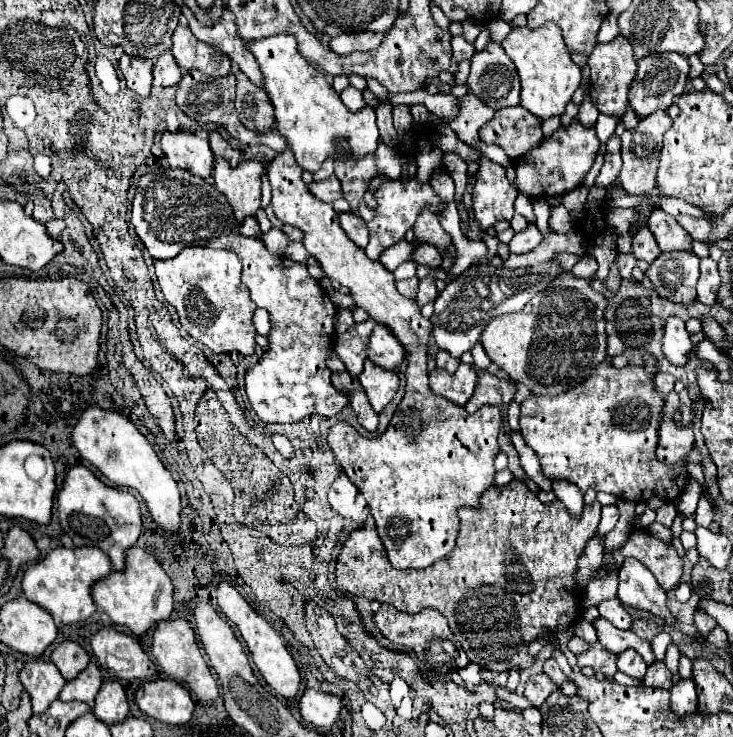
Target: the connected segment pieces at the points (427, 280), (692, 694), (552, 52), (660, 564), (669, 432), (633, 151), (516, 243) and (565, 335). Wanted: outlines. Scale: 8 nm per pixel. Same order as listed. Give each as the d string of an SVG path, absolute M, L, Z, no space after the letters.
M427 274L425 278L419 280L419 288L417 288L417 296L415 300L419 302L419 306L425 306L429 302L433 302L437 298L437 288L435 288L435 276Z
M679 680L671 688L671 706L677 714L689 714L697 710L697 692L693 680Z
M553 22L537 30L513 28L503 40L505 54L515 62L521 80L521 106L537 118L563 116L565 106L571 102L573 92L581 82L581 68L575 64L561 38L561 28Z
M635 528L631 536L627 538L625 546L611 550L613 556L613 568L619 570L625 558L637 558L641 564L645 564L657 578L657 582L663 586L665 592L673 590L681 578L683 572L683 560L675 552L673 546L667 546L657 536L651 536L643 528Z
M669 392L667 404L665 404L665 418L661 420L659 430L659 446L657 446L657 458L665 464L677 464L685 462L685 456L694 446L692 423L687 427L675 426L673 422L673 410L679 406L679 394Z
M657 112L651 114L649 118L643 118L635 130L627 130L621 136L623 148L623 170L619 184L623 186L625 192L629 194L647 194L655 188L655 176L657 176L657 166L659 166L659 152L663 148L663 134L671 128L671 116L667 112Z
M529 224L527 230L523 230L523 232L519 232L519 234L513 236L513 240L509 242L509 250L511 250L513 254L527 254L527 252L531 252L539 242L541 242L541 232L537 230L537 226Z
M565 272L561 278L555 280L555 286L551 290L539 292L529 306L525 306L521 312L501 314L489 322L485 328L485 334L481 334L483 348L493 364L497 364L513 382L525 384L533 394L563 394L577 384L581 384L595 368L605 360L605 298L591 288L589 280L577 278L571 272Z

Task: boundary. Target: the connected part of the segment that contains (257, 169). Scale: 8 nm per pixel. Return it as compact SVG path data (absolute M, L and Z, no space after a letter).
M223 158L215 160L215 188L231 204L237 222L243 222L245 216L255 216L255 212L259 210L263 172L265 168L259 160L239 162L237 168L231 168Z

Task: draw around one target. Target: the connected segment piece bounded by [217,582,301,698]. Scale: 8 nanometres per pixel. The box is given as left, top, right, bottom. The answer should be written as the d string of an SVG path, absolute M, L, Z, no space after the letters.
M221 582L219 588L217 588L217 602L219 602L219 608L221 612L237 626L237 630L241 632L247 648L249 648L249 654L257 666L257 670L261 672L261 676L265 678L265 682L275 690L279 692L283 698L293 698L297 696L299 692L299 684L301 684L301 676L299 676L299 668L295 664L295 660L291 658L291 654L287 652L281 636L273 630L273 626L263 620L241 596L239 592L227 584L227 582Z

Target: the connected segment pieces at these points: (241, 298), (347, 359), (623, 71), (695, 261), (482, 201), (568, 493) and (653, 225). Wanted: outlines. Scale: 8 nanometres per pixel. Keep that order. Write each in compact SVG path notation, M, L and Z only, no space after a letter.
M189 246L173 260L155 260L157 270L157 282L161 286L161 292L165 300L177 310L181 326L189 332L191 338L205 344L211 352L217 354L231 354L239 352L243 356L251 356L255 352L255 326L253 326L253 312L257 306L253 306L249 298L249 290L241 282L241 262L237 254L229 250L209 250L203 246Z
M355 322L347 332L335 336L335 354L345 364L351 376L359 376L363 370L363 362L367 358L367 340L375 322Z
M617 36L613 42L597 44L595 50L589 54L589 68L591 68L591 100L601 114L609 114L615 118L623 118L627 110L627 90L637 74L637 62L631 50L631 44L625 38Z
M661 254L645 274L659 298L683 306L695 302L695 284L699 278L699 258L695 254Z
M487 156L477 158L479 170L473 186L473 216L467 218L467 238L479 240L499 220L511 220L517 190L509 184L505 168Z
M553 480L553 492L567 506L567 510L573 516L581 514L581 508L583 508L583 492L575 484L571 484L567 480Z
M655 210L647 222L649 230L653 232L659 250L661 252L673 252L673 250L683 250L683 252L693 252L693 242L685 230L677 224L673 216L669 216L663 210Z

